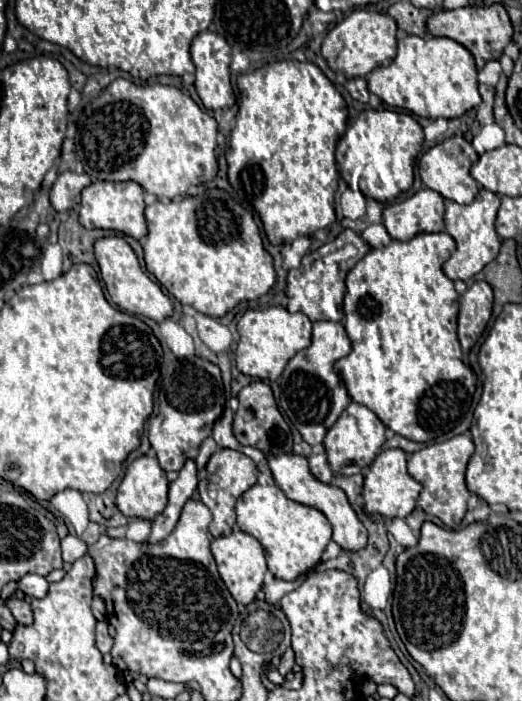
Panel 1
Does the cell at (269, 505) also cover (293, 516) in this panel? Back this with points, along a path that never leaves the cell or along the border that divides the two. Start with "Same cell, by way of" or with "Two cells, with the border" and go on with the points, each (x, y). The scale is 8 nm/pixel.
Same cell, by way of (272, 515)

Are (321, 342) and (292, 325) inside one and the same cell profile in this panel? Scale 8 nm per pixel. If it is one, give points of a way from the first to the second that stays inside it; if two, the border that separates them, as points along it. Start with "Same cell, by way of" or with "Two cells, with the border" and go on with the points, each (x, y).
Two cells, with the border (277, 382), (289, 360), (295, 354), (311, 345), (312, 323)

